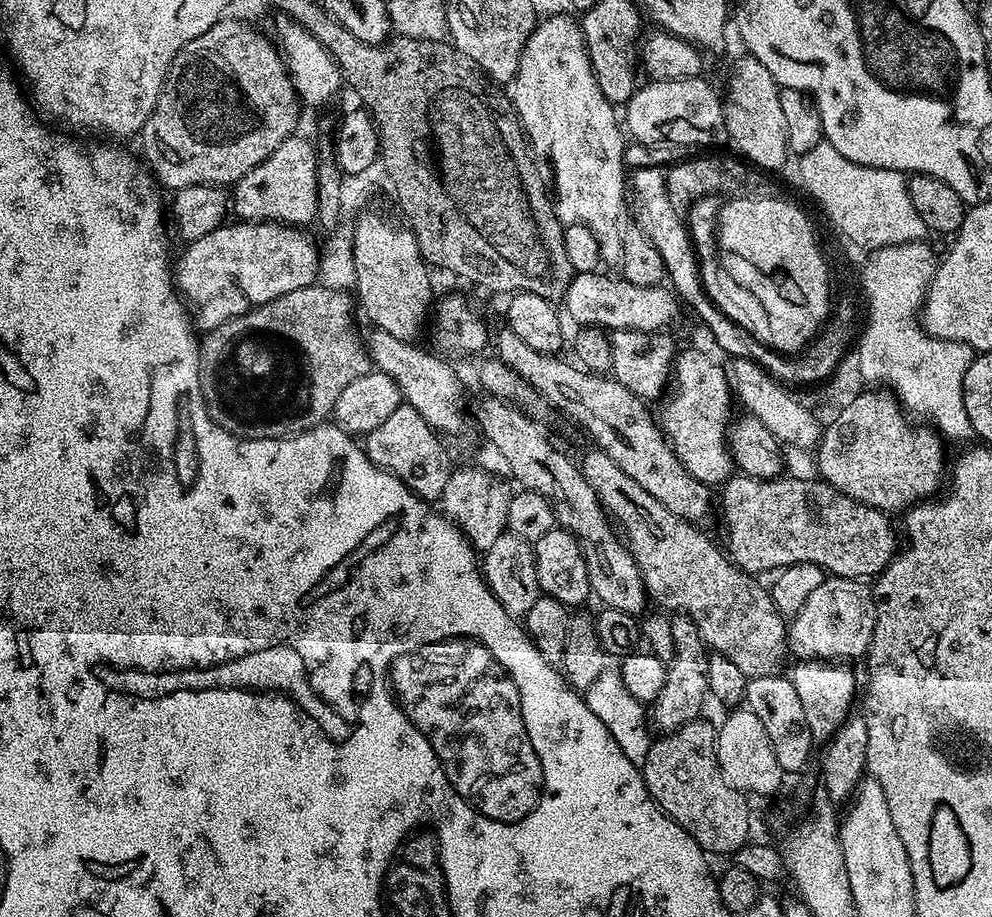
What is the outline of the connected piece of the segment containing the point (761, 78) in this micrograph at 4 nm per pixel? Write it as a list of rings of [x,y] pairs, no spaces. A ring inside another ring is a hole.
[[[751,54],[743,55],[733,62],[728,74],[728,86],[722,98],[724,121],[731,143],[739,150],[737,153],[755,167],[770,172],[782,167],[788,159],[780,87],[762,62]]]

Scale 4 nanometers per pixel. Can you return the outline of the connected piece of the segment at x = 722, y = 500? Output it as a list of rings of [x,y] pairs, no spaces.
[[[734,474],[729,480],[724,481],[719,489],[718,512],[720,508],[720,516],[724,519],[722,544],[728,559],[738,565],[743,572],[771,573],[773,570],[789,568],[792,564],[810,562],[824,569],[828,576],[864,580],[879,576],[880,571],[891,560],[896,559],[898,543],[896,544],[896,532],[888,521],[891,520],[889,513],[880,512],[834,490],[834,486],[830,486],[822,479],[803,480],[800,476],[788,475],[781,474],[775,480],[763,480]]]

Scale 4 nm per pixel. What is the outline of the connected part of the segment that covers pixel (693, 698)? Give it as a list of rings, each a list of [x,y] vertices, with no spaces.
[[[676,614],[668,620],[668,633],[674,642],[674,654],[668,664],[666,682],[658,693],[658,698],[650,705],[650,724],[657,733],[667,734],[678,730],[686,722],[697,719],[701,715],[700,707],[704,704],[704,696],[709,695],[706,682],[706,666],[710,655],[702,634],[698,634],[698,626],[689,616]]]

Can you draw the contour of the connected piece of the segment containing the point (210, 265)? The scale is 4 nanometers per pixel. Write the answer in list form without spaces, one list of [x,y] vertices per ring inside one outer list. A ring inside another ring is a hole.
[[[225,222],[216,228],[210,234],[206,234],[202,238],[191,241],[187,245],[188,248],[180,256],[180,264],[178,260],[178,267],[174,272],[174,280],[178,285],[178,292],[186,301],[187,307],[194,313],[194,324],[201,333],[214,330],[218,326],[222,326],[222,322],[226,322],[230,317],[237,316],[245,311],[246,305],[255,306],[270,302],[271,299],[280,298],[284,294],[288,294],[294,290],[300,290],[302,287],[310,287],[317,283],[320,274],[320,262],[322,257],[321,249],[316,249],[316,244],[307,236],[305,229],[300,226],[289,226],[286,224],[273,224],[271,222]]]

